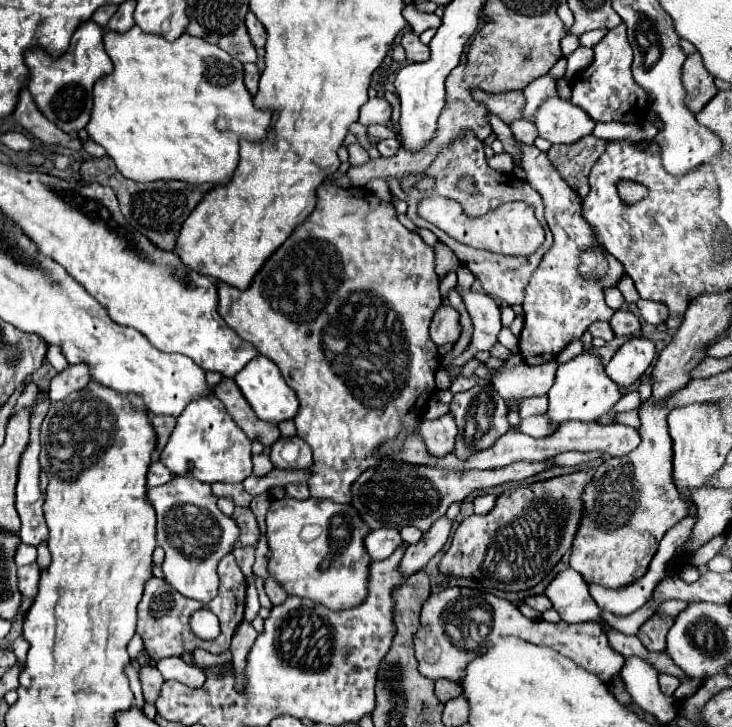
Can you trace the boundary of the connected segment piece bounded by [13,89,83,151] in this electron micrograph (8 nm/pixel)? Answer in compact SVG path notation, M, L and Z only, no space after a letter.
M27 89L21 91L19 103L17 103L17 109L15 109L13 117L15 117L15 121L21 123L29 133L33 133L37 139L41 139L41 141L47 143L47 145L63 145L63 147L69 147L69 149L75 149L75 151L81 151L81 149L83 149L81 139L73 139L73 137L69 137L67 133L59 131L59 127L55 127L55 123L51 123L51 121L35 107L35 101L31 99L31 93L29 93Z

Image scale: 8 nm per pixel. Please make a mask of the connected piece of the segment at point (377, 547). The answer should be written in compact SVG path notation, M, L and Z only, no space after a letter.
M377 529L371 531L365 539L365 547L373 561L383 561L393 555L393 551L403 543L397 529Z

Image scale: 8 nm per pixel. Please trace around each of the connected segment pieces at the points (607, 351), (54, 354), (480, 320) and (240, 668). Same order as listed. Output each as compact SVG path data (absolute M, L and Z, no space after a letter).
M631 335L631 337L615 337L607 347L601 347L601 349L593 347L593 351L597 351L597 353L603 357L603 363L609 363L609 359L617 353L617 349L619 349L623 343L627 343L627 339L633 339L633 337L639 337L639 335Z
M49 345L49 349L47 349L47 361L49 361L57 371L63 371L63 369L69 367L67 359L65 359L63 353L61 353L61 347L57 347L57 345Z
M457 289L457 293L461 295L465 309L471 315L471 321L475 325L475 333L473 333L473 341L467 347L467 351L463 355L459 355L459 359L453 359L451 367L447 369L451 381L455 381L459 377L459 371L479 351L489 351L497 343L497 335L499 335L499 329L501 329L499 305L487 293L479 293L479 291L473 291L473 289Z
M241 623L233 635L231 641L231 653L233 653L233 667L237 669L237 677L245 677L247 667L247 655L257 639L257 631L249 623Z

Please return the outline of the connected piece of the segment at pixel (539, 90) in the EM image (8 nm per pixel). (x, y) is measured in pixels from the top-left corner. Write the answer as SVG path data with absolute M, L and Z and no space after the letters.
M543 75L543 77L535 79L529 87L523 89L525 99L527 99L525 109L523 109L523 117L525 117L525 119L531 119L531 115L535 115L535 107L539 107L539 103L541 103L543 99L547 99L547 97L551 97L551 95L557 93L557 91L555 91L555 83L557 83L557 81L555 81L551 75Z

